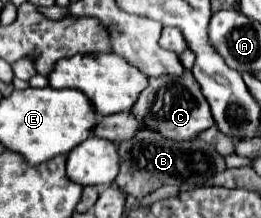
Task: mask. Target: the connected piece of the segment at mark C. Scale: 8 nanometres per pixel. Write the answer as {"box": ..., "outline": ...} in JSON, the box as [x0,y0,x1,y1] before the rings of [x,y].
{"box":[132,70,214,140],"outline":[[[186,70],[182,76],[166,74],[166,76],[150,78],[148,88],[142,92],[132,112],[134,116],[138,116],[142,126],[154,128],[156,132],[162,132],[162,136],[170,140],[190,140],[200,132],[208,130],[210,126],[214,126],[210,106],[206,104],[206,98],[202,96],[202,90],[198,88],[198,82],[194,80],[190,70]]]}

